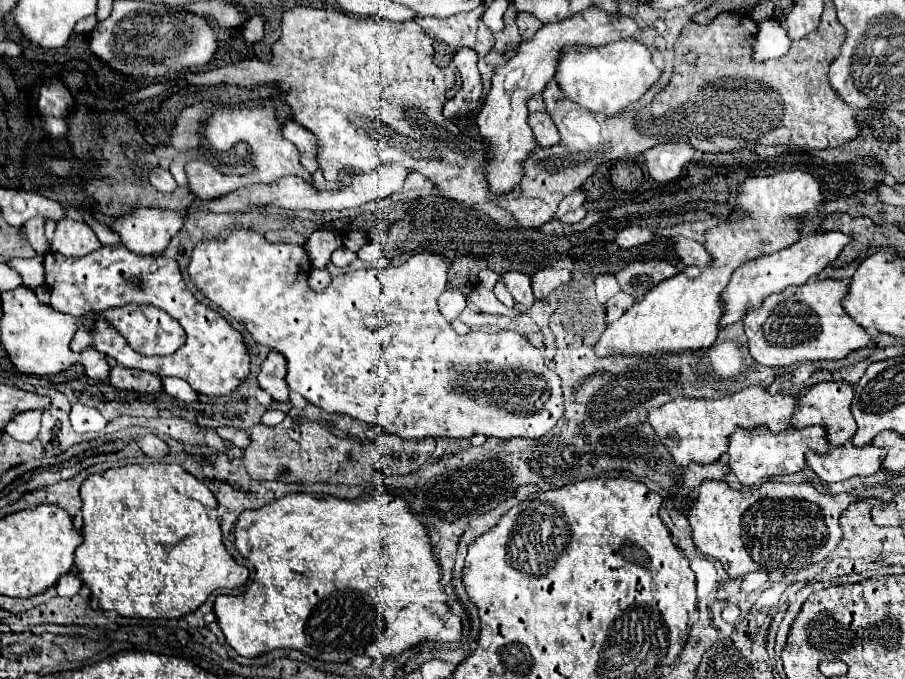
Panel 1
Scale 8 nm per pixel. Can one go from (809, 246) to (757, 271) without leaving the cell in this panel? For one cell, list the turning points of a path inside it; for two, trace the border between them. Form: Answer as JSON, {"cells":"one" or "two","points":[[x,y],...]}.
{"cells":"one","points":[[784,263]]}

